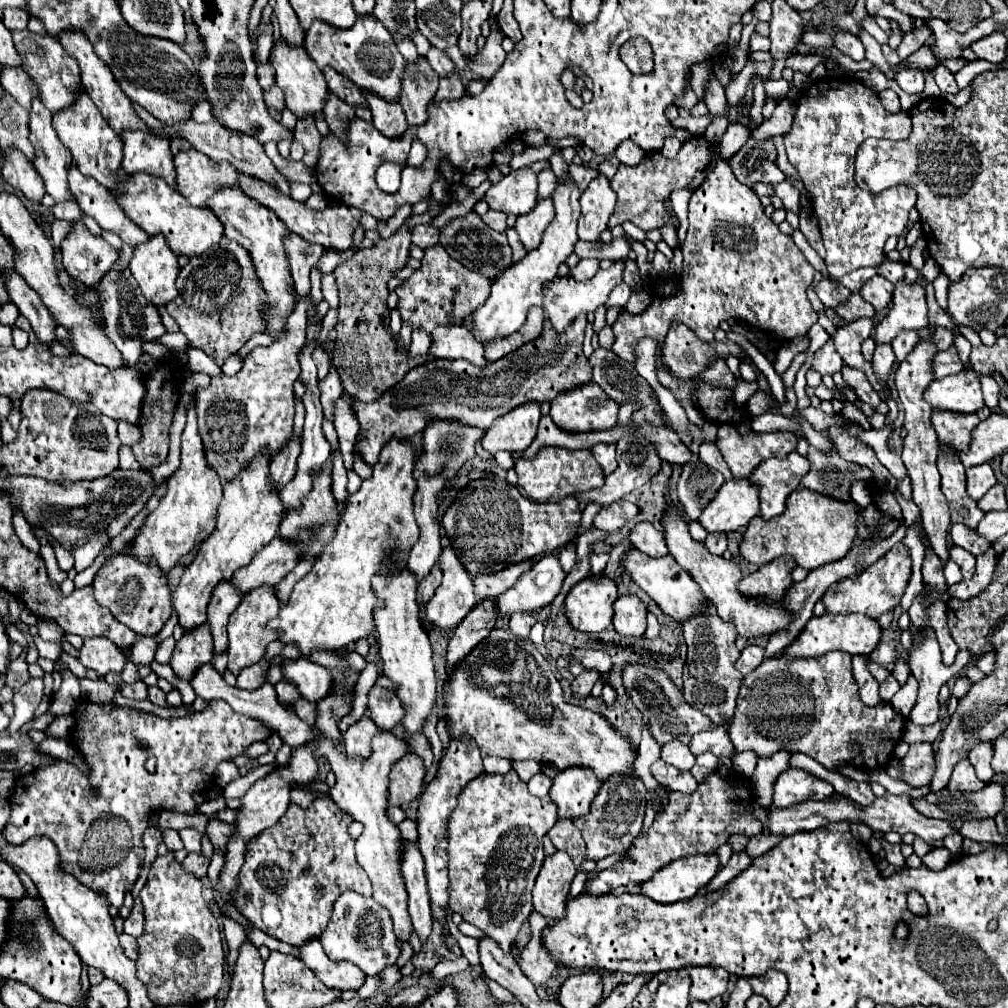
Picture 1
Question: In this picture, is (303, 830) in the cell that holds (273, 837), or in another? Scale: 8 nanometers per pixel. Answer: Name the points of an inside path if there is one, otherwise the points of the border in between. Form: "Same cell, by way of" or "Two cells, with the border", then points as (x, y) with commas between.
Same cell, by way of (287, 832)

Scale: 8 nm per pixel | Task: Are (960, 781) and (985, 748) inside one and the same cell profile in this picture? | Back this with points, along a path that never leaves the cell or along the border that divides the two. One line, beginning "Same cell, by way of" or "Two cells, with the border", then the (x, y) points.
Two cells, with the border (968, 758), (968, 760), (971, 762), (971, 765), (973, 765), (974, 767), (976, 776), (979, 777), (979, 779), (981, 779), (983, 783), (986, 784)

